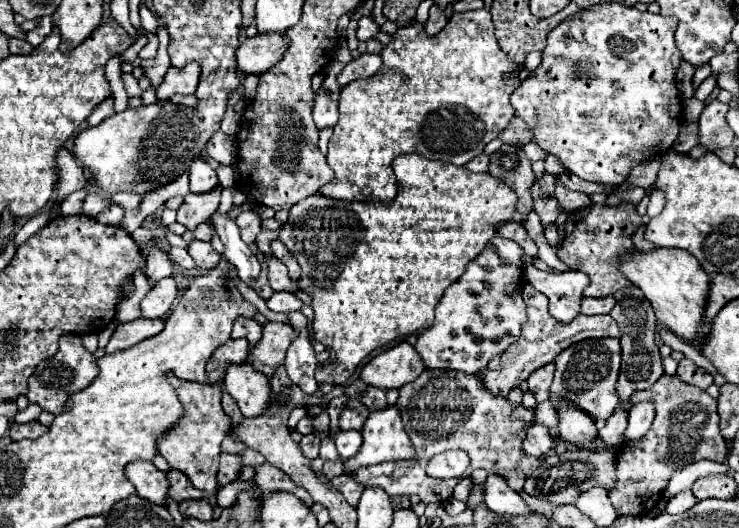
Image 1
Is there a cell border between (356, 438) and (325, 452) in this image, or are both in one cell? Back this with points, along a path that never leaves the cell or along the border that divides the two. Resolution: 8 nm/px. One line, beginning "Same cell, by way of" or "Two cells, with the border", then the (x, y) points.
Two cells, with the border (328, 436), (332, 438), (333, 444), (335, 444), (336, 449), (338, 450), (338, 453), (340, 454), (341, 458)

